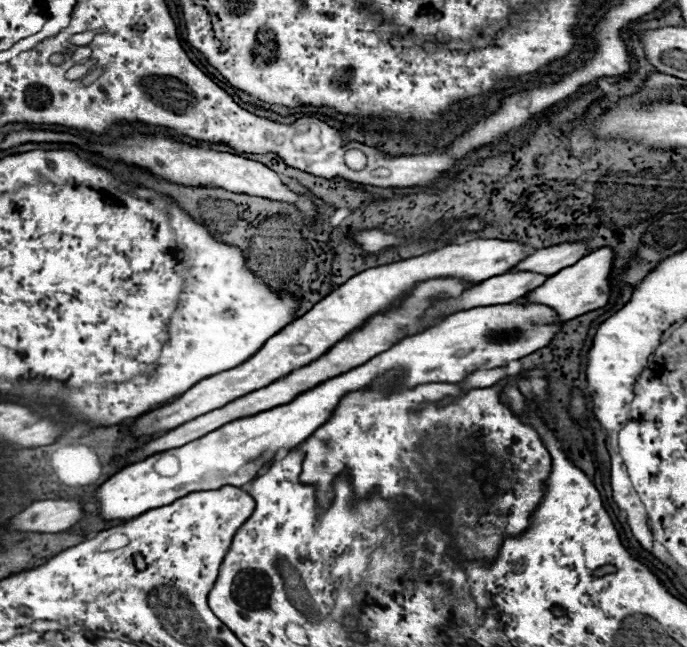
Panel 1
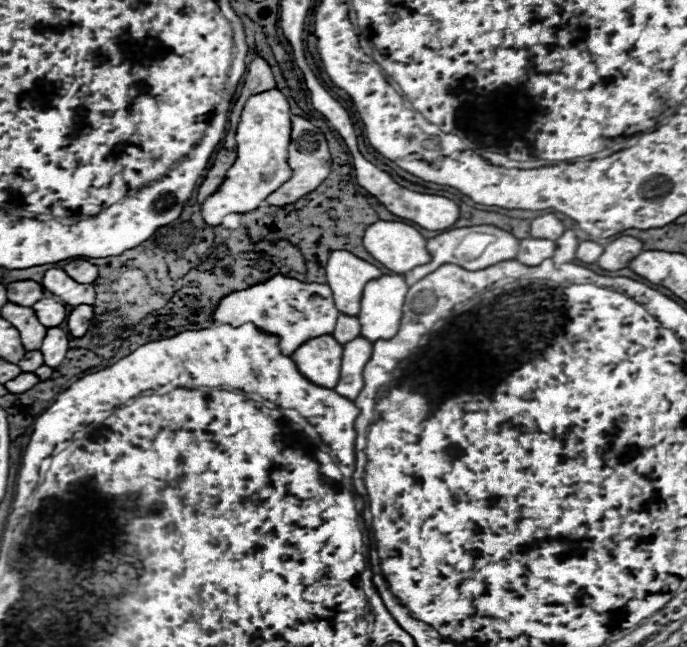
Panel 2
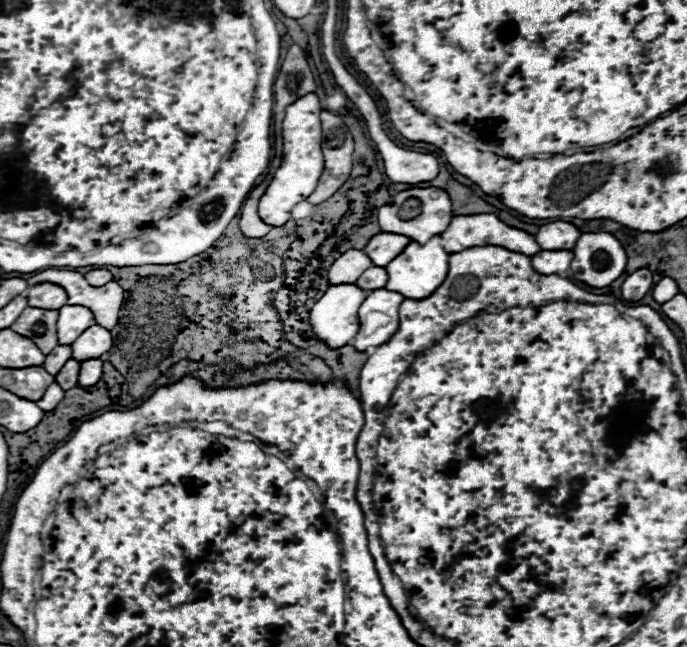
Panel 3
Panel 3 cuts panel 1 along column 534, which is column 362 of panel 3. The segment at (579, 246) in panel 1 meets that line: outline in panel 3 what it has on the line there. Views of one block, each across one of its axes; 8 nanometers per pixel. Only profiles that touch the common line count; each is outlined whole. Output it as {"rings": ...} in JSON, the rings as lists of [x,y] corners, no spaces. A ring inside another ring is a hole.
{"rings":[[[362,250],[344,252],[330,268],[328,280],[330,284],[354,284],[358,276],[372,266],[372,260]]]}

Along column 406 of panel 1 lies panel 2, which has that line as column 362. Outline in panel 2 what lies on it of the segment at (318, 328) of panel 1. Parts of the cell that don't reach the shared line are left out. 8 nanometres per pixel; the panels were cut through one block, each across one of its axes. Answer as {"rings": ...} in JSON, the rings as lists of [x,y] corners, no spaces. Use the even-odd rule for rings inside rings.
{"rings":[[[344,250],[332,252],[326,264],[326,278],[334,294],[334,304],[342,314],[348,316],[358,316],[366,282],[380,276],[380,268]]]}

